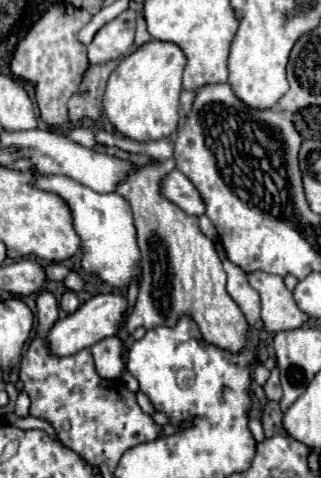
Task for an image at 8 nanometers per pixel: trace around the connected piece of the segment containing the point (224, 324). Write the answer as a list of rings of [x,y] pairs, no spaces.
[[[173,158],[155,166],[139,166],[137,172],[133,172],[123,184],[117,186],[117,194],[123,196],[131,206],[143,262],[139,298],[125,330],[131,334],[137,326],[145,326],[147,330],[157,326],[171,328],[181,316],[189,316],[199,326],[205,342],[237,354],[249,344],[249,324],[241,308],[225,290],[225,270],[215,252],[215,246],[205,234],[201,234],[197,216],[187,216],[181,208],[159,194],[159,180],[173,168]]]

